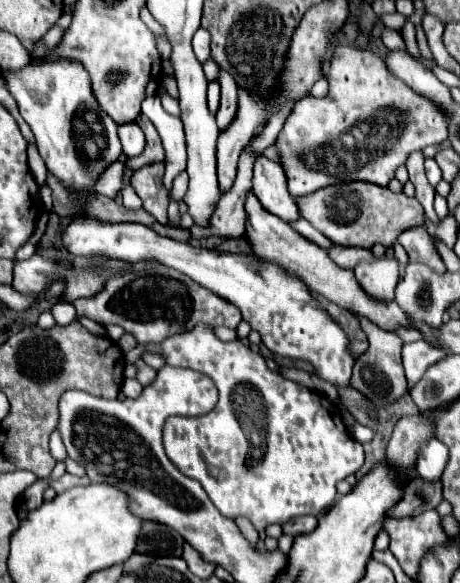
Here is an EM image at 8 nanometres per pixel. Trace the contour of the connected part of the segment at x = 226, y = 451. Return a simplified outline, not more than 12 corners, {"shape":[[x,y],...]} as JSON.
{"shape":[[211,330],[139,344],[219,402],[163,446],[257,532],[363,466],[337,404]]}

